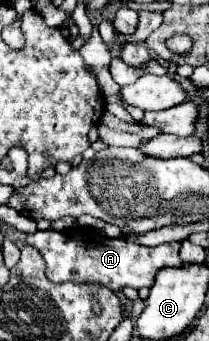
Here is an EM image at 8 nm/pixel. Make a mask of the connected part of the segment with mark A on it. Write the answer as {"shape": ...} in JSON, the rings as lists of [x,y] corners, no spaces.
{"shape":[[[73,229],[73,231],[35,231],[27,235],[27,243],[33,245],[47,263],[47,277],[51,283],[95,283],[107,287],[111,291],[121,291],[125,287],[141,289],[151,287],[159,269],[163,267],[179,267],[179,241],[163,243],[157,247],[145,247],[123,237],[109,239],[97,231]]]}

